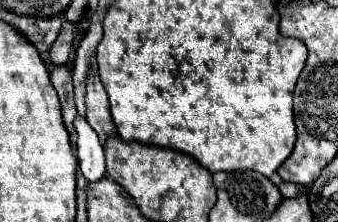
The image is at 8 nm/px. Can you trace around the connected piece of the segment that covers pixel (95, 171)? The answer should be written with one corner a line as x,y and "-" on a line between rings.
75,116
75,132
77,132
77,158
79,158
79,170
89,182
95,182
97,178
105,176
105,156
103,146
83,116

